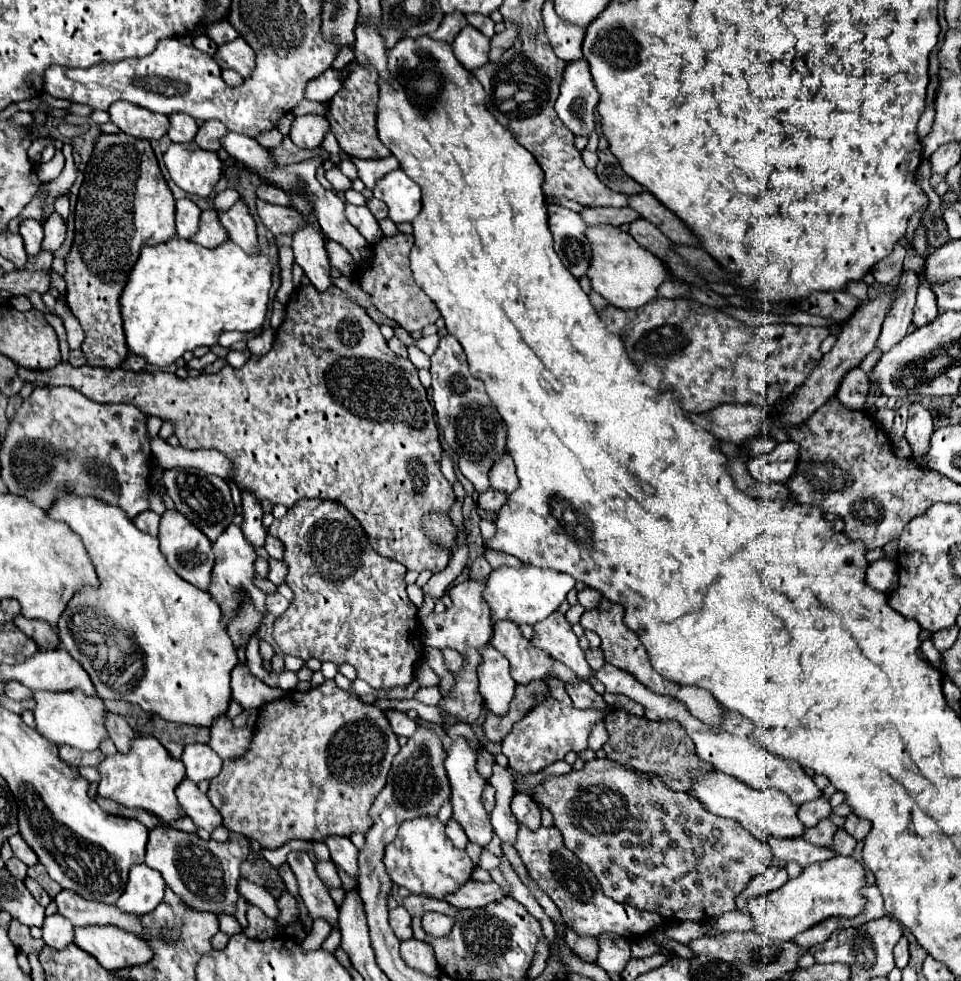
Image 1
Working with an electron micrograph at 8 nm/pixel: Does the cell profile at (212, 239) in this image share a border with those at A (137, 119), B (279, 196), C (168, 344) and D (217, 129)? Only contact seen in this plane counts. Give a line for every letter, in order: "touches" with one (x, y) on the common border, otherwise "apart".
A: apart
B: apart
C: touches (206, 246)
D: apart

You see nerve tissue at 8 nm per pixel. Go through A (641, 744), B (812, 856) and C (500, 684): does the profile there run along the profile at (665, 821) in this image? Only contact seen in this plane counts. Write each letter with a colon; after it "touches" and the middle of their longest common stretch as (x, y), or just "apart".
A: touches (642, 772)
B: touches (770, 848)
C: apart

